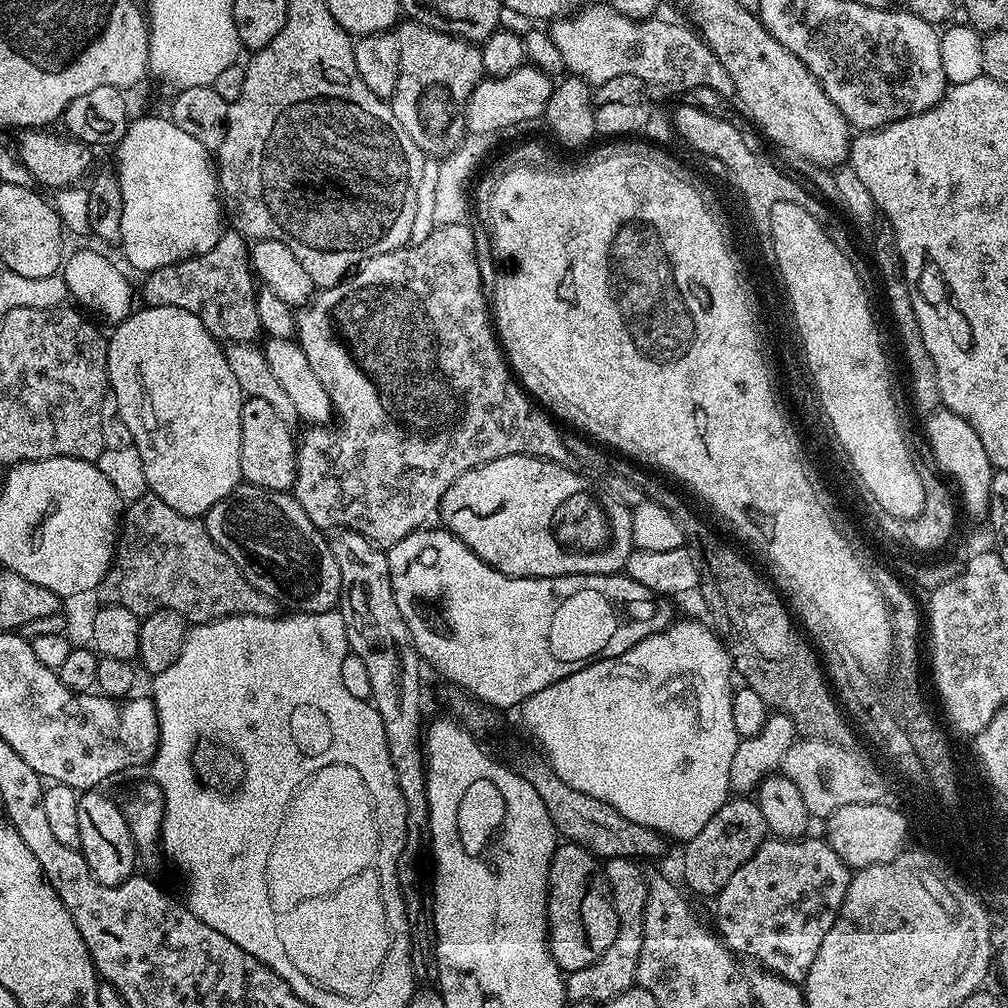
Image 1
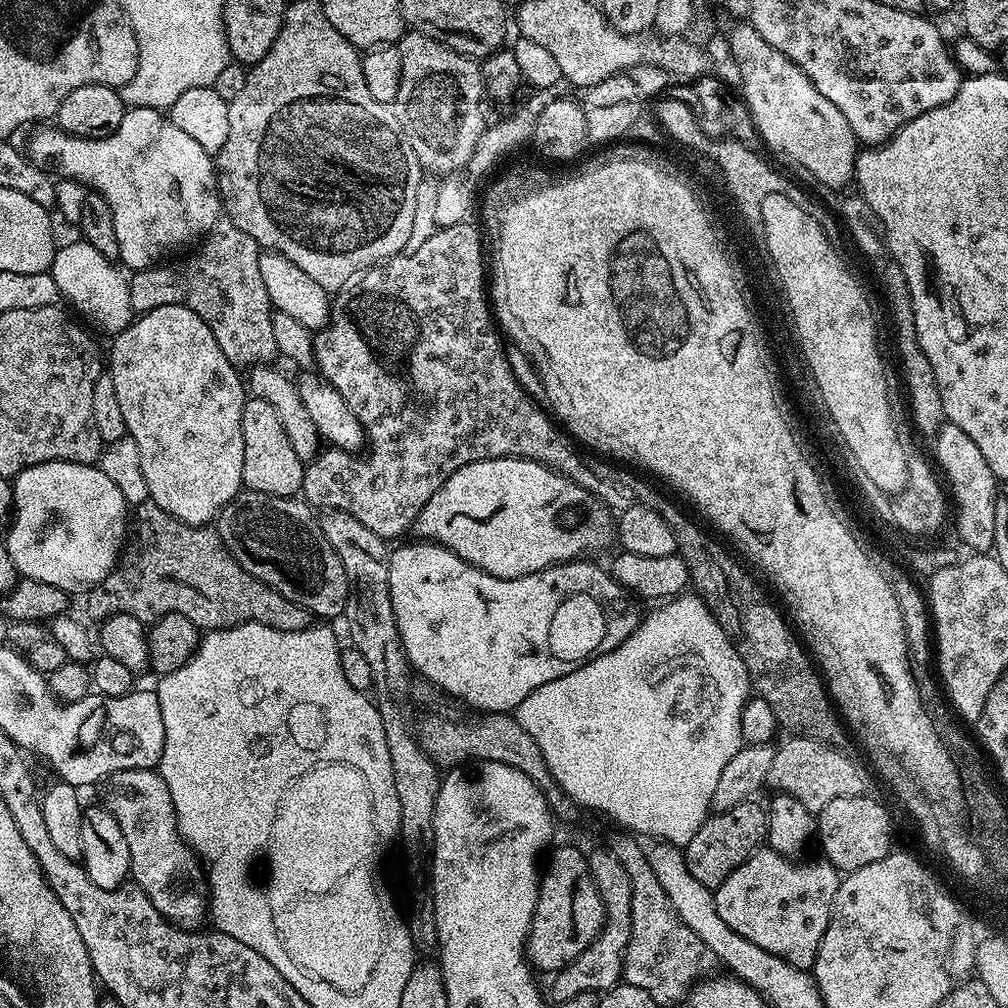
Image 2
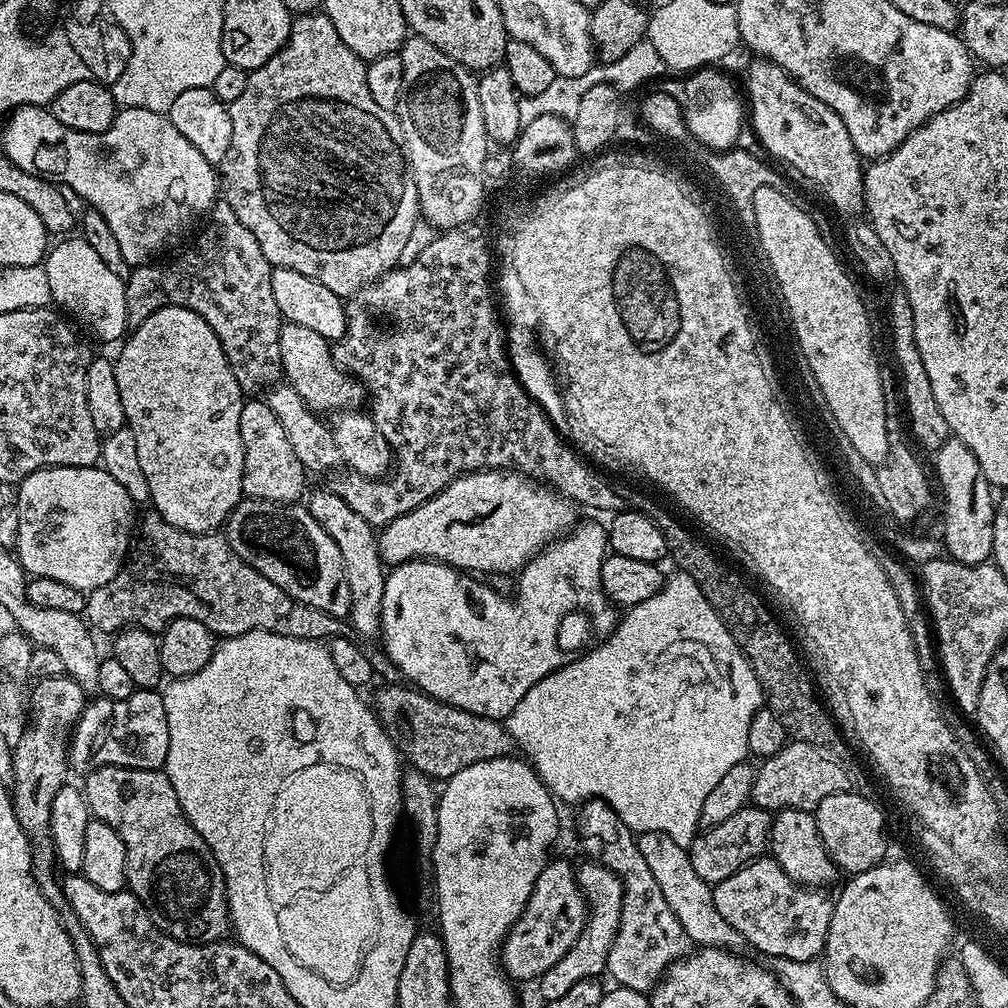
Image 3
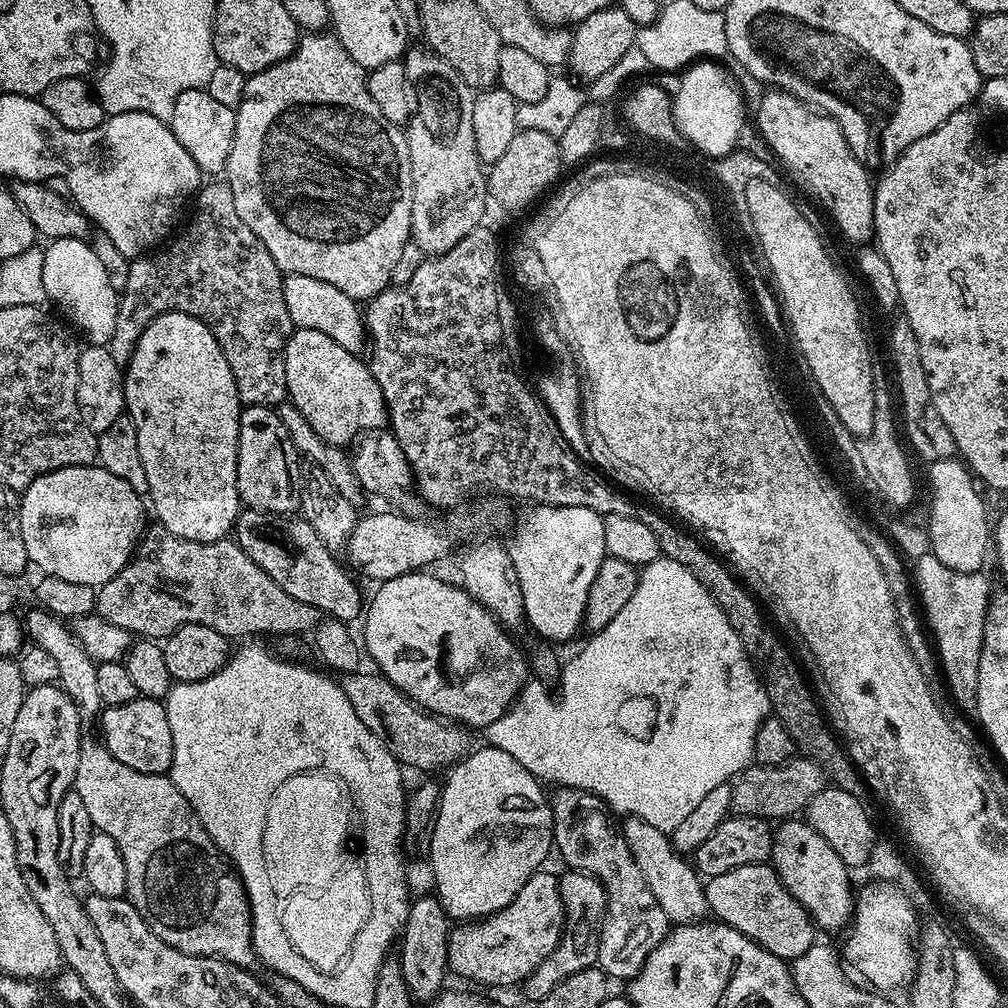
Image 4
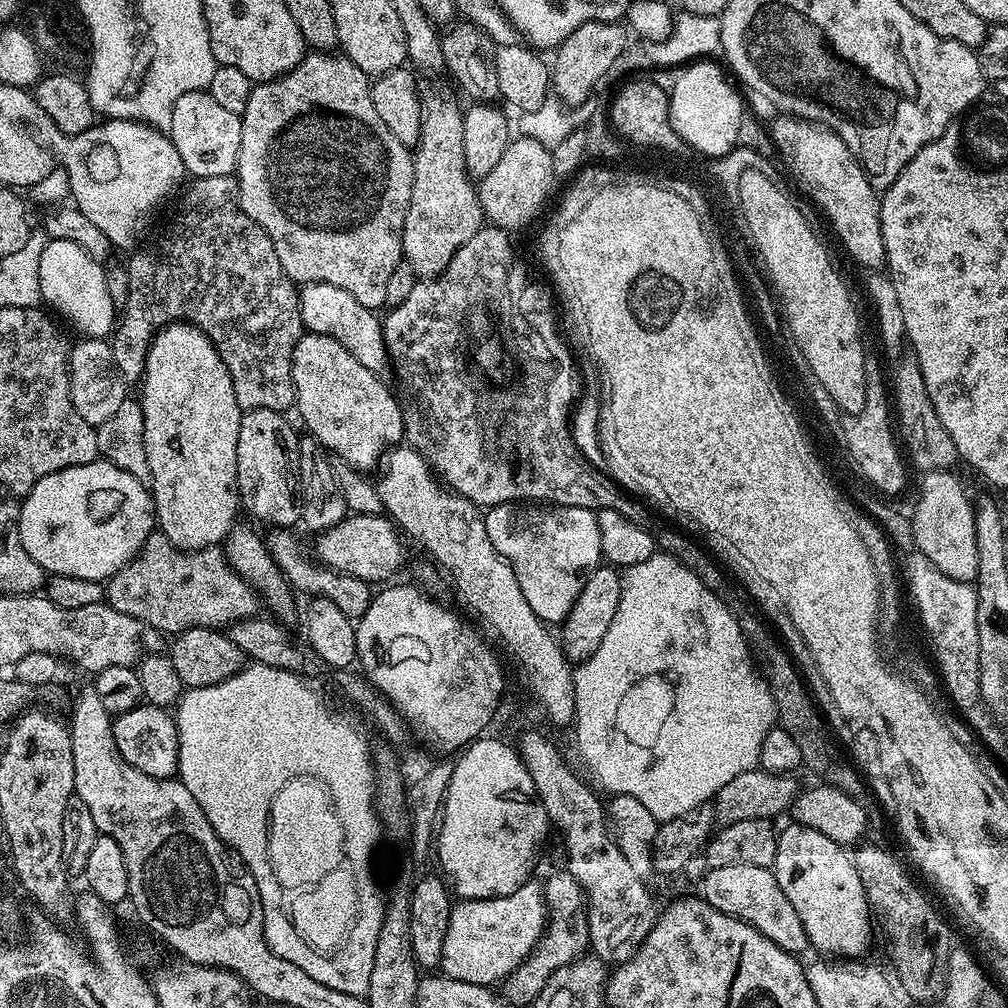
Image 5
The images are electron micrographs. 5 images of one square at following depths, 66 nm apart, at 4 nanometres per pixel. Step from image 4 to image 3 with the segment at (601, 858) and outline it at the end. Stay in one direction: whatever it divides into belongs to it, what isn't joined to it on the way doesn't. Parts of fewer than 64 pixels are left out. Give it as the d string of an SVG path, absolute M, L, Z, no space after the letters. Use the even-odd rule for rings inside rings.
M599 798L585 800L579 805L580 817L576 820L576 836L580 839L580 848L585 853L587 859L596 861L597 864L606 866L618 874L618 878L624 887L622 894L622 918L618 922L618 930L614 942L610 946L608 955L607 975L612 975L617 985L621 988L638 990L648 994L660 983L660 977L668 970L668 966L675 960L680 960L690 952L690 941L688 935L682 930L682 922L674 918L674 910L666 903L666 898L662 898L662 890L658 887L658 882L654 879L654 874L650 871L650 866L646 866L646 858L642 858L642 850L638 850L636 836L631 828L618 818L605 800Z

